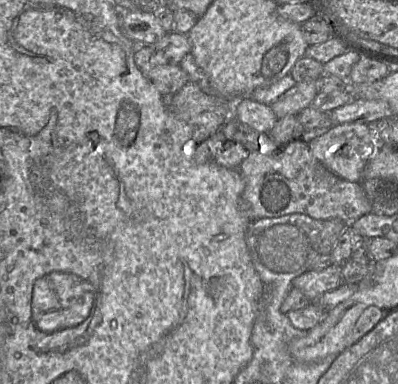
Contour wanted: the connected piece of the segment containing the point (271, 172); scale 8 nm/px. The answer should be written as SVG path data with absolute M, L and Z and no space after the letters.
M302 138L290 141L272 155L249 151L238 169L245 183L242 200L251 220L301 213L321 221L337 218L345 223L351 223L371 212L371 204L361 183L344 180L329 171L313 156Z

